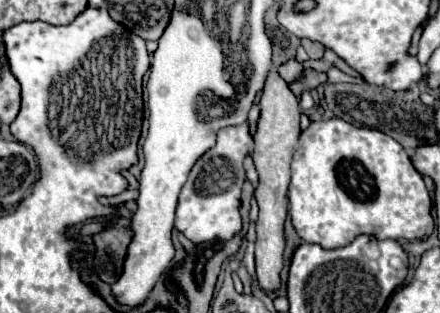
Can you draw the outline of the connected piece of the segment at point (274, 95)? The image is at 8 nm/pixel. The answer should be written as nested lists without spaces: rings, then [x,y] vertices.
[[[271,71],[263,95],[259,101],[261,107],[261,119],[255,133],[255,167],[259,173],[259,185],[255,187],[255,199],[259,203],[259,219],[257,219],[257,241],[255,241],[255,269],[257,269],[257,281],[263,291],[277,291],[281,287],[281,269],[283,269],[283,249],[285,249],[285,235],[283,225],[287,219],[287,191],[289,191],[289,165],[293,151],[297,147],[299,139],[299,103],[297,97],[289,91],[289,85],[277,75],[277,71]]]

